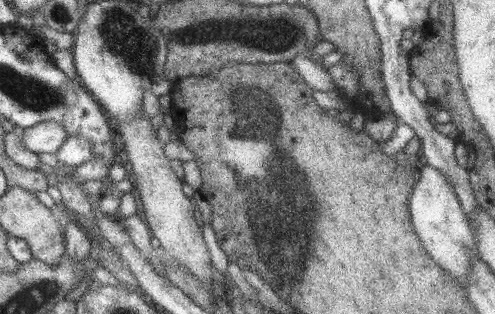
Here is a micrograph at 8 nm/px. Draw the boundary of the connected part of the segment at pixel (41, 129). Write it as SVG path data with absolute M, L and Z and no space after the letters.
M42 122L34 127L26 128L22 136L24 145L34 153L55 154L69 136L60 123Z

